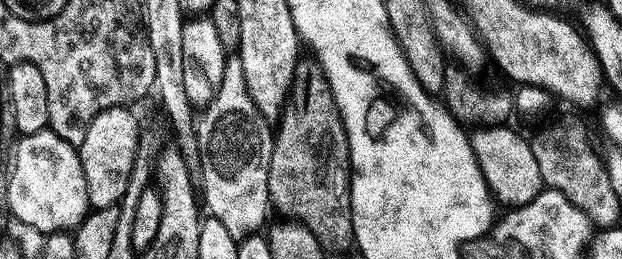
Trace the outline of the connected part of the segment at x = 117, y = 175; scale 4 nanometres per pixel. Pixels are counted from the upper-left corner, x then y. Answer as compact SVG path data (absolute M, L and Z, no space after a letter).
M127 107L102 110L102 114L98 114L94 122L90 122L86 138L82 138L78 151L82 174L86 180L88 203L92 208L119 205L123 195L126 194L141 129L141 122L136 121L135 114Z

